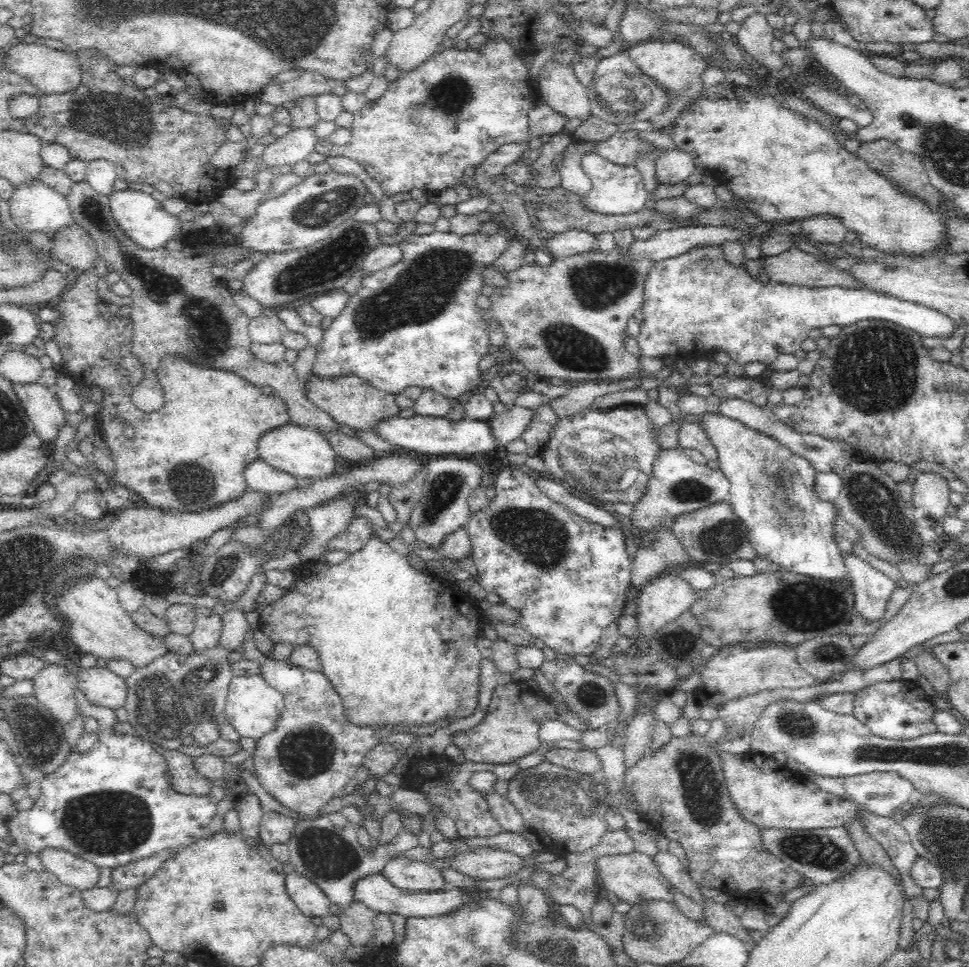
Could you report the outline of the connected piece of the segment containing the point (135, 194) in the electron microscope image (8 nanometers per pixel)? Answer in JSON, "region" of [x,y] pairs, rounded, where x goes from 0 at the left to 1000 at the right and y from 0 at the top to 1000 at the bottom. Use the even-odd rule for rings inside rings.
{"region":[[[122,196],[112,203],[116,226],[141,254],[152,259],[170,255],[175,246],[187,245],[186,228],[175,222],[156,202],[140,196]]]}

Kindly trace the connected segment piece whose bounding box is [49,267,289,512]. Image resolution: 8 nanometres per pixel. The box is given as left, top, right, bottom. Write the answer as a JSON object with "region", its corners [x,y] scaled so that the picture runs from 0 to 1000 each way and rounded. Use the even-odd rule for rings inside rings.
{"region":[[[98,276],[82,281],[74,296],[66,300],[60,309],[51,315],[62,326],[62,329],[54,335],[56,341],[54,350],[64,369],[60,386],[68,386],[77,395],[102,401],[106,405],[103,424],[97,431],[103,454],[108,458],[109,467],[119,482],[115,497],[135,507],[140,520],[175,528],[211,527],[250,513],[256,506],[250,486],[260,476],[266,474],[264,457],[268,455],[268,451],[275,445],[297,438],[296,420],[285,408],[270,407],[269,401],[243,385],[202,376],[189,368],[173,366],[159,382],[163,395],[167,398],[169,419],[154,427],[140,423],[135,408],[141,396],[148,391],[150,381],[135,363],[138,334],[135,326],[127,328],[114,324],[114,327],[109,327],[104,323],[102,316],[105,309],[100,303],[99,281]],[[122,434],[133,436],[140,451],[130,452]]]}

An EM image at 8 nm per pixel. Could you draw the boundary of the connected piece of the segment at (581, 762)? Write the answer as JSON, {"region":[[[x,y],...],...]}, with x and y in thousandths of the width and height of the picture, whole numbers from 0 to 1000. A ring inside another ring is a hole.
{"region":[[[568,774],[559,782],[561,782],[561,786],[580,794],[591,796],[595,800],[612,800],[621,795],[619,783],[607,776]]]}

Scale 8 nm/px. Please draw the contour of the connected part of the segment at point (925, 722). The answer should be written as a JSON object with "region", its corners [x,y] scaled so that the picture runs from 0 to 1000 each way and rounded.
{"region":[[[945,704],[904,705],[882,715],[881,739],[903,761],[923,766],[945,764],[967,757],[962,746],[964,732],[960,729],[960,722]]]}

